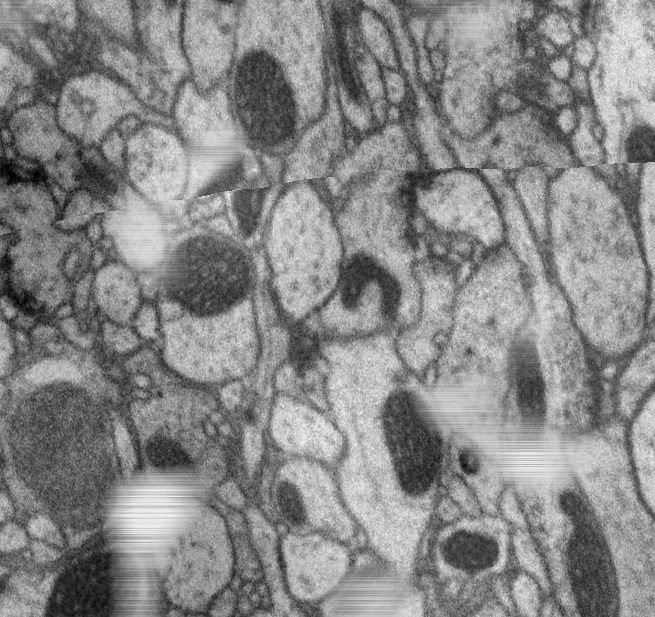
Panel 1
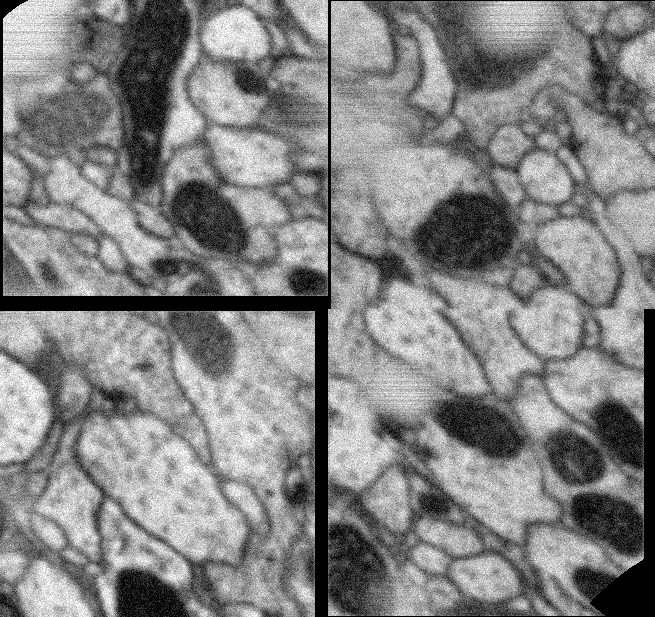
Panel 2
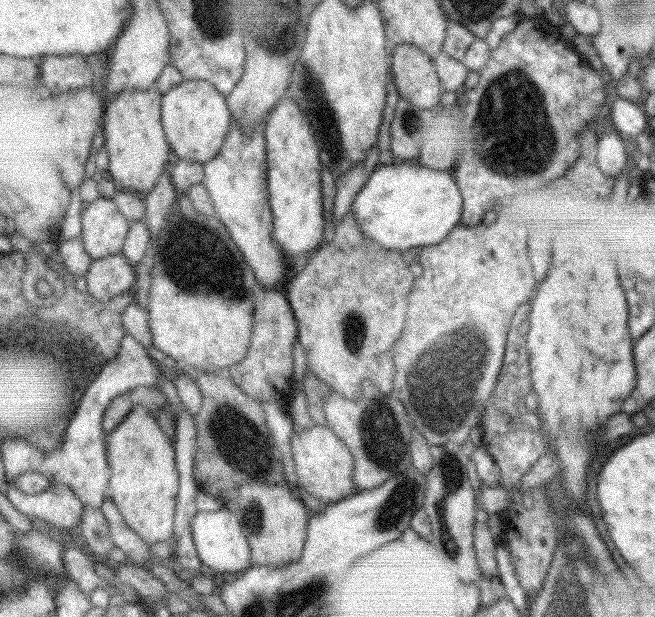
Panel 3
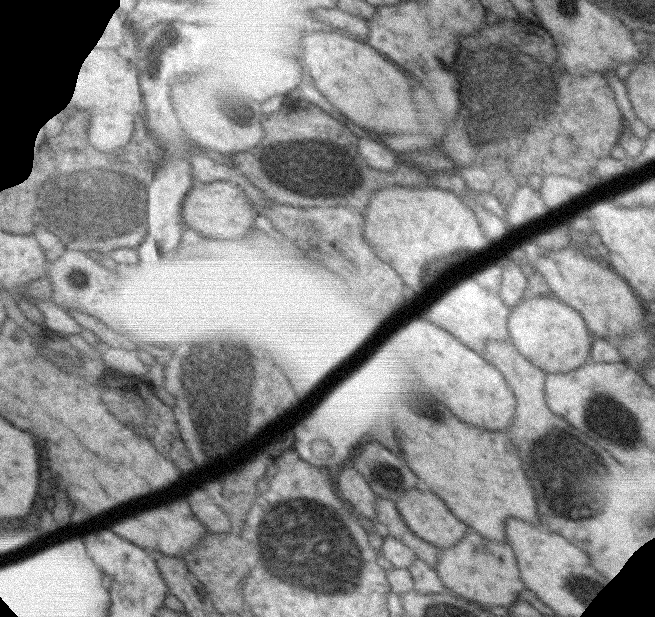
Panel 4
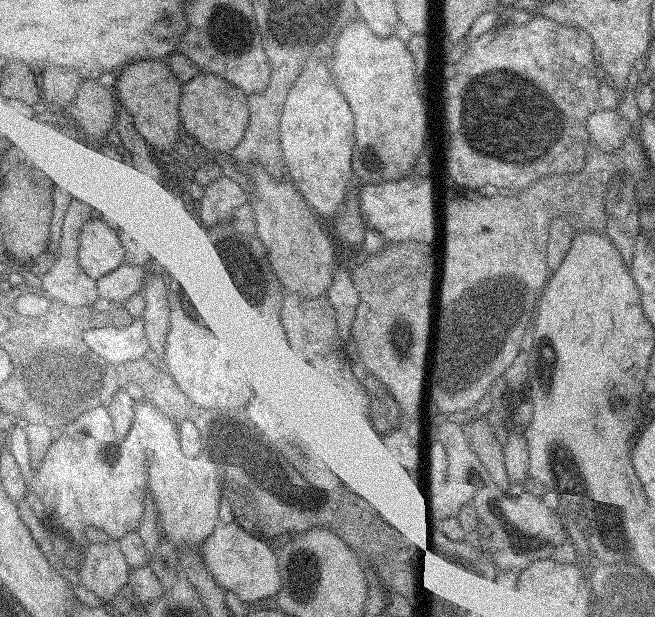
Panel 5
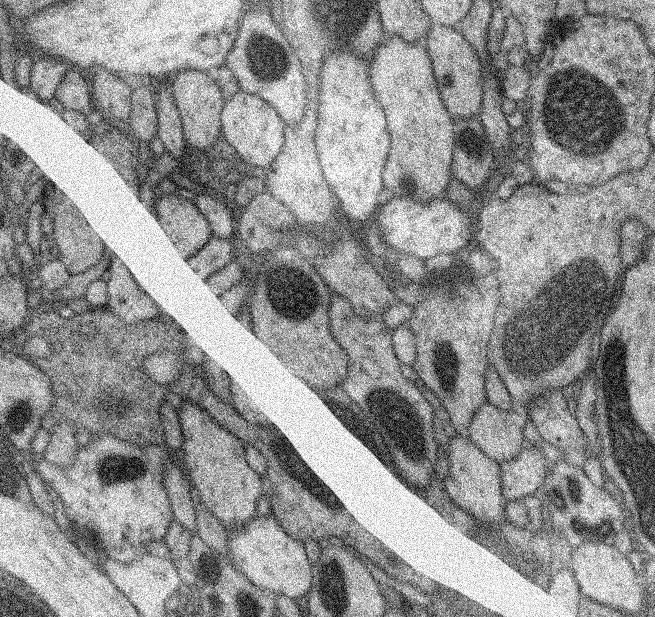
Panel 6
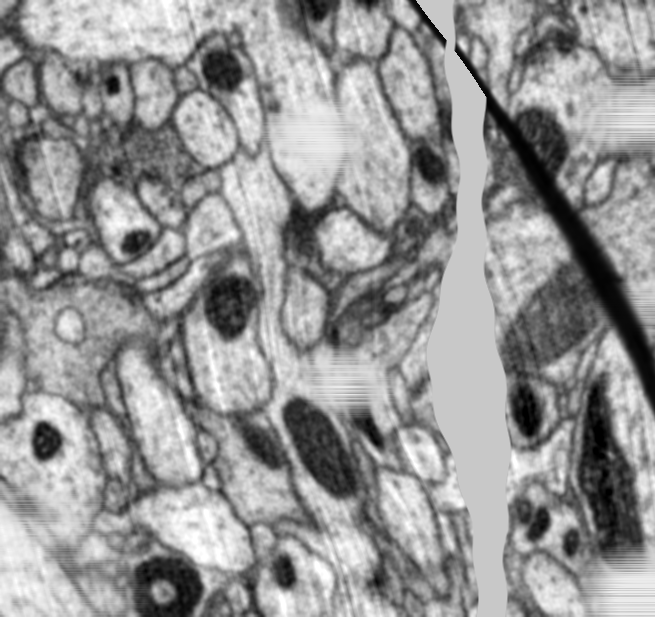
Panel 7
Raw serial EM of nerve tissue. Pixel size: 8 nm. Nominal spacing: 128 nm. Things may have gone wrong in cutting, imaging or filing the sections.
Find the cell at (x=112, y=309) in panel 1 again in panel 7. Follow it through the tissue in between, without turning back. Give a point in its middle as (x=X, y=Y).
(x=127, y=231)

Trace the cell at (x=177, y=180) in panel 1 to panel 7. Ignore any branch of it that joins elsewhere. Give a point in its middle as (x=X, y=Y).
(x=208, y=132)

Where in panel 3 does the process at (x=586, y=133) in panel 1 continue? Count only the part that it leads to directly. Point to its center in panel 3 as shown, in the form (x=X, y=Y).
(x=612, y=158)

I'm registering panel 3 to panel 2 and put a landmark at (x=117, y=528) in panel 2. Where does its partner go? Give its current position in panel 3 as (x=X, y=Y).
(x=643, y=311)

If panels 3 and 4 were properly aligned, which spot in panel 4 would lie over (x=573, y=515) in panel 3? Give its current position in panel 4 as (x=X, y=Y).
(x=33, y=387)

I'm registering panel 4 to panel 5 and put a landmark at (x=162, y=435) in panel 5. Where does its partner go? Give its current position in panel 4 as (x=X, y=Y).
(x=390, y=125)

